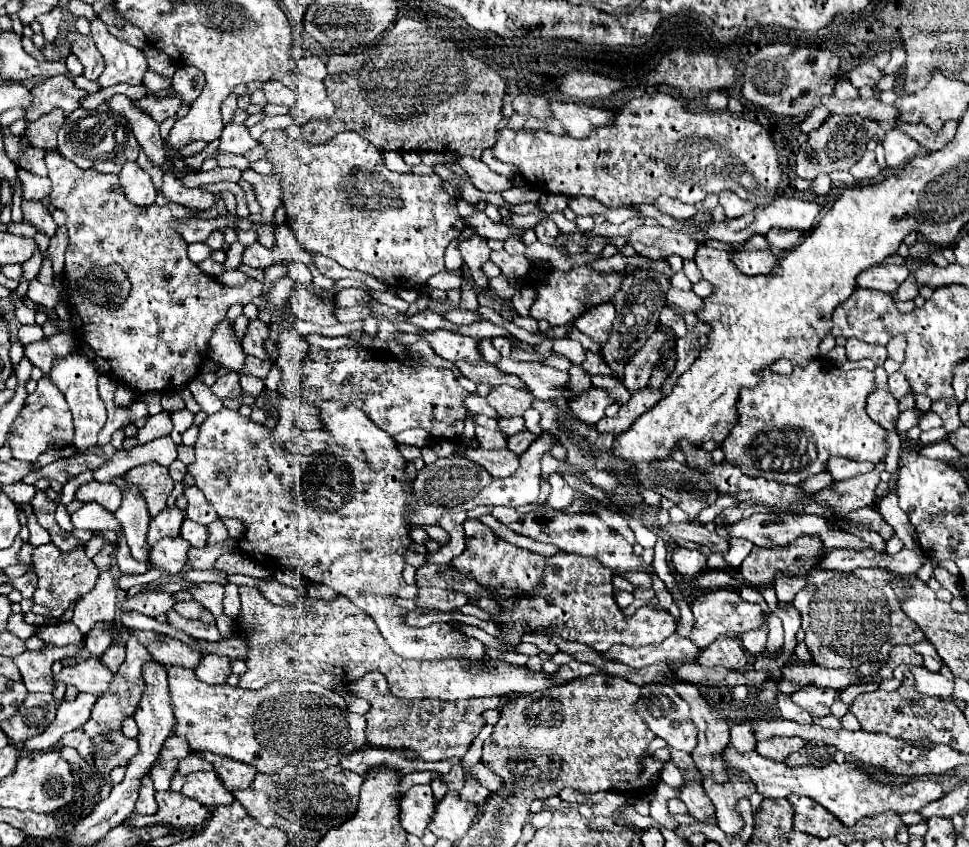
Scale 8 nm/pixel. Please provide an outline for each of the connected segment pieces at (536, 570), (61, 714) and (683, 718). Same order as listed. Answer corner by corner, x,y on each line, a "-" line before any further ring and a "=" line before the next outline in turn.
466,519
466,549
464,553
454,559
452,567
466,575
468,579
478,581
482,587
488,589
514,589
520,593
534,593
534,589
542,587
542,567
546,567
546,557
540,553
532,553
528,549
520,549
512,543
498,539
488,527
484,527
478,519
=
86,693
86,695
78,695
74,701
60,703
54,721
44,729
44,733
24,741
22,749
28,753
50,751
62,739
64,733
74,731
86,723
86,719
90,717
90,709
92,709
96,699
98,699
98,695
=
646,683
640,687
640,697
634,703
634,711
646,721
650,731
658,737
662,737
670,747
692,753
696,747
696,725
690,719
690,707
688,703
674,691
674,687
666,683

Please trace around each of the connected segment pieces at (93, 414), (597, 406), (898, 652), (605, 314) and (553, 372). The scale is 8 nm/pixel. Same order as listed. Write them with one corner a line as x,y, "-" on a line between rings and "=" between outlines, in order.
46,151
44,159
48,167
48,177
52,181
52,205
68,215
68,249
64,279
78,281
86,277
86,273
94,267
106,267
108,263
116,263
126,271
132,285
130,295
120,305
94,303
88,297
84,297
84,293
78,287
70,287
68,291
68,305
72,309
72,335
78,343
80,353
60,359
52,367
50,379
64,393
68,407
72,411
76,427
72,443
78,449
86,449
96,445
96,435
107,420
106,406
98,393
100,375
110,375
141,394
185,386
208,361
208,341
212,335
212,327
226,317
228,307
232,303
248,303
246,299
252,299
252,293
260,293
260,289
270,289
274,279
286,275
286,267
268,267
264,283
250,279
240,287
222,289
216,283
216,279
202,273
198,265
194,265
188,259
188,243
182,239
178,231
178,223
182,223
182,219
196,219
200,209
184,207
180,203
166,203
164,207
156,203
150,207
134,207
134,203
126,201
122,185
118,183
118,175
100,173
94,169
80,169
68,159
62,159
58,151
=
592,387
586,393
582,393
578,399
570,401
570,409
578,419
590,425
596,425
604,417
604,409
612,403
614,403
614,397
610,395
608,389
=
896,645
892,651
890,651
890,659
888,663
882,667
882,671
878,673
878,677
874,681
880,681
882,677
892,677
892,671
898,667
898,665
922,665
922,655
918,655
916,651
912,651
908,645
=
600,303
598,307
592,307
586,311
586,315
580,315
574,321
574,327
588,335
594,343
606,345
610,333
612,333
612,323
616,317
616,310
612,303
=
510,357
502,359
494,365
498,371
512,373
524,381
528,391
538,397
538,399
556,399
556,397
574,397
564,389
568,383
568,373
558,371
554,367
542,365
542,363
524,363
524,361
514,361

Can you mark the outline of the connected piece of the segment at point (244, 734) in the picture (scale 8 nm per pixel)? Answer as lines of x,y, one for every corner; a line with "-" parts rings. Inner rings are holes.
170,667
168,685
176,715
174,735
184,737
194,751
210,751
242,761
260,773
274,773
294,763
314,771
326,769
366,745
364,717
350,713
340,693
316,683
284,679
258,691
230,687
228,683
210,687
190,669

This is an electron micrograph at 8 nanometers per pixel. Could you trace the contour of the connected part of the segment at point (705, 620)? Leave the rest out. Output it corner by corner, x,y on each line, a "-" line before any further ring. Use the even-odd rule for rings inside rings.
724,589
698,595
694,605
692,605
692,613
694,613
694,625
692,625
692,631
690,631
690,641
698,649
708,647
722,633
728,633
732,637
740,637
744,631
756,629
762,623
762,615
764,615
758,605
746,603
738,593
730,593
730,591
724,591

